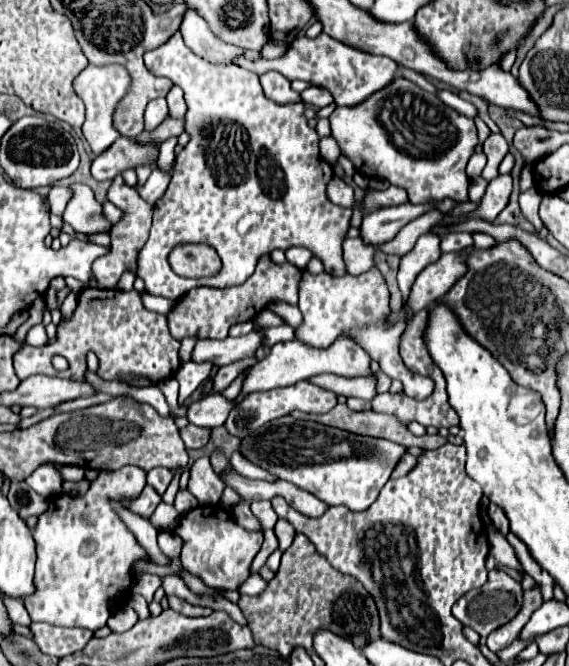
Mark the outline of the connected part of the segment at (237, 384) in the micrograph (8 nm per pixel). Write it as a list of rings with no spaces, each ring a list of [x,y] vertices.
[[[246,369],[245,371],[243,371],[243,372],[239,375],[239,377],[237,377],[237,378],[233,381],[233,383],[231,384],[230,391],[224,391],[224,392],[222,392],[222,395],[223,395],[225,398],[228,398],[228,400],[234,400],[234,398],[236,398],[236,396],[238,396],[238,394],[239,394],[240,391],[241,391],[243,381],[244,381],[245,377],[246,377],[247,374],[248,374],[248,371],[249,371],[249,369]]]

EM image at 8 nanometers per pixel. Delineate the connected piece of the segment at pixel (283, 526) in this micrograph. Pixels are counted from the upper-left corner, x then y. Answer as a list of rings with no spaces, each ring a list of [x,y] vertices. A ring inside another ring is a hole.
[[[278,520],[276,522],[276,526],[274,526],[274,532],[276,532],[276,538],[278,538],[278,542],[280,542],[280,550],[284,552],[284,550],[288,550],[288,546],[292,544],[292,540],[294,540],[294,528],[286,522],[286,520]]]

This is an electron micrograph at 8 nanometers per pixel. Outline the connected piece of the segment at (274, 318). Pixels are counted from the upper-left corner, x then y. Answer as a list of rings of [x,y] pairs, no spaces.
[[[263,310],[255,319],[257,326],[279,326],[285,324],[284,320],[270,310]]]

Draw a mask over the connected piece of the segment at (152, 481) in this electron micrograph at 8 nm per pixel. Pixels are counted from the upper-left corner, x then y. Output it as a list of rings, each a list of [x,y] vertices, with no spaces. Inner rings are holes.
[[[152,468],[152,470],[148,472],[148,484],[162,496],[162,494],[166,492],[172,476],[174,476],[174,474],[172,474],[168,468]]]

